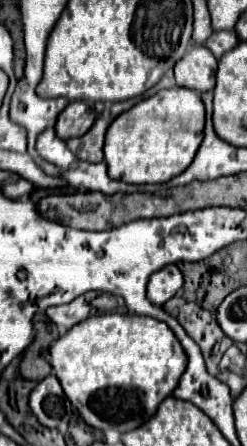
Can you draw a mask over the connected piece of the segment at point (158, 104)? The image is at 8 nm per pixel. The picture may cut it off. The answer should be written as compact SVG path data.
M173 87L173 89L161 89L157 95L139 101L129 111L121 113L107 129L105 137L105 163L109 177L125 181L125 183L167 183L169 179L177 177L177 173L183 173L189 167L189 161L193 161L197 153L197 145L201 145L205 129L205 107L201 101L201 95L197 91L191 91L187 87Z

